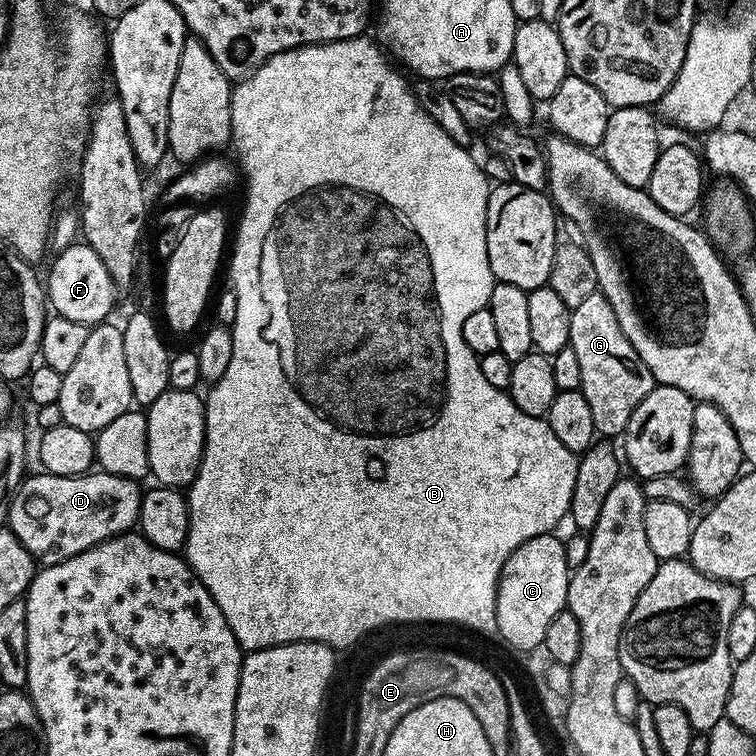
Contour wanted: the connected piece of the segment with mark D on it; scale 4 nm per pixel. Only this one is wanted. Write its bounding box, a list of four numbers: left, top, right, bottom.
[7,470,142,565]

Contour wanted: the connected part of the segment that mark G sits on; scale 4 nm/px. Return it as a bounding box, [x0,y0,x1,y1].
[568,291,657,438]

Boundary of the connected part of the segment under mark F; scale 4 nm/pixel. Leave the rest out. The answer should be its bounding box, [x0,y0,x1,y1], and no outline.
[46,242,118,326]

